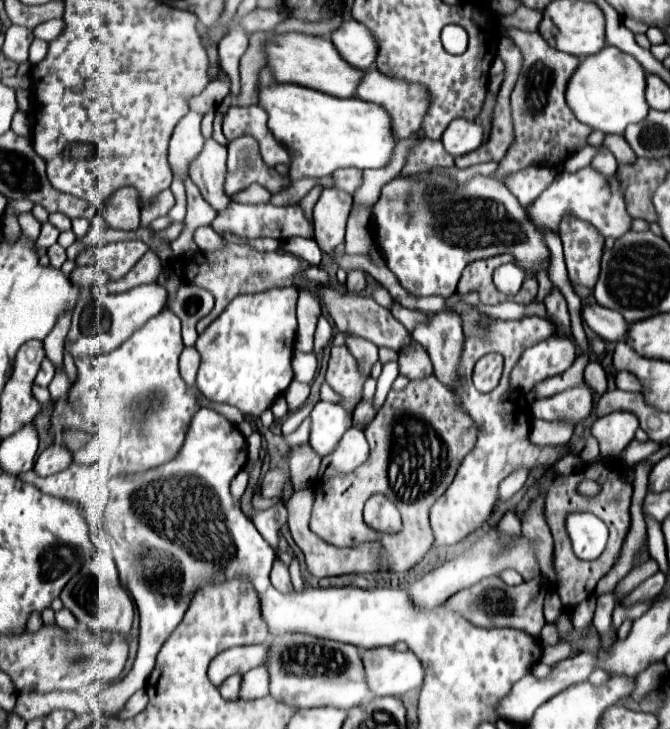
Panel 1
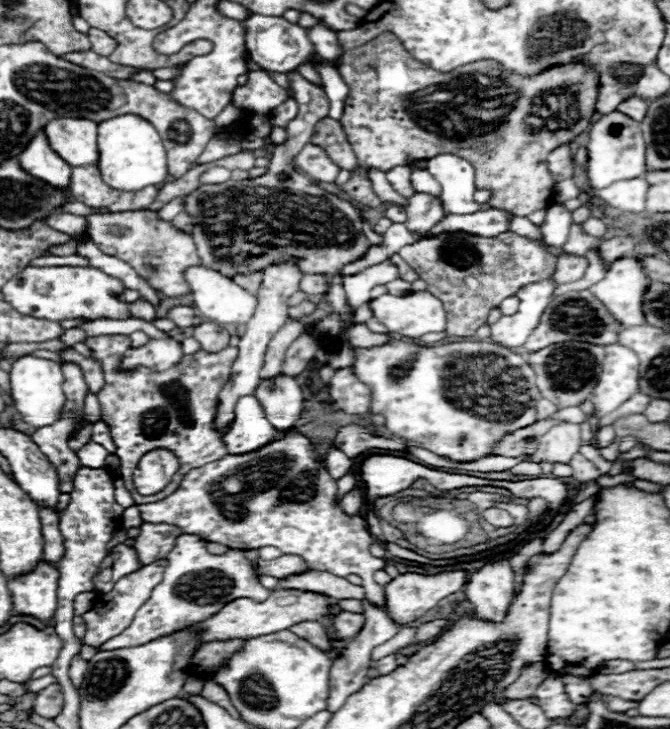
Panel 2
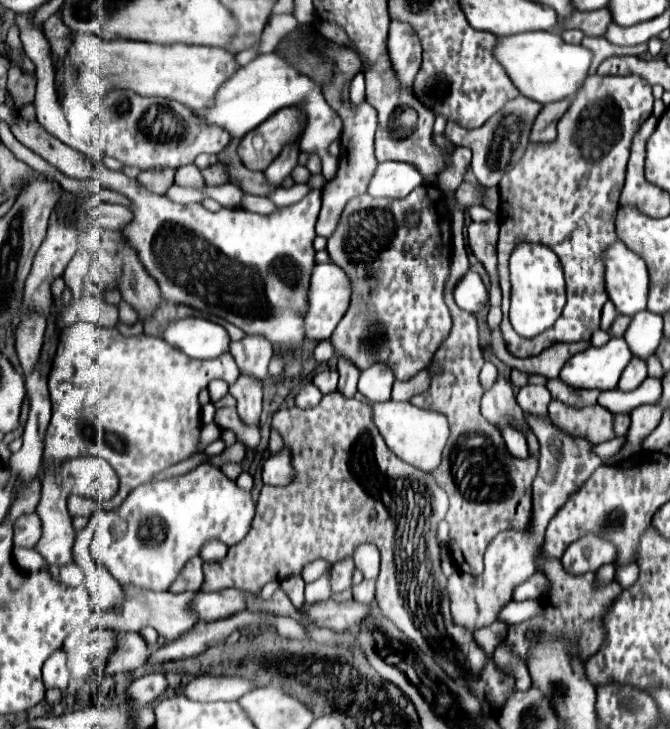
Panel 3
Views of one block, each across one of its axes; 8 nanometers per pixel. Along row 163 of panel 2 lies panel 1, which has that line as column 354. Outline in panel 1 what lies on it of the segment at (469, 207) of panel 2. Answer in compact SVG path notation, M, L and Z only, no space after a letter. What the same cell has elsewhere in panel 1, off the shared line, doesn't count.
M350 428L344 434L344 472L358 468L368 458L368 442L364 432L358 428Z

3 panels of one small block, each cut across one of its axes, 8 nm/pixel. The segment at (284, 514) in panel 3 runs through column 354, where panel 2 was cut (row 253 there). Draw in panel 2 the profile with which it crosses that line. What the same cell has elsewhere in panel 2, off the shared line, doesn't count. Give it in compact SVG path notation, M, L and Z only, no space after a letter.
M466 232L422 238L408 246L406 264L426 282L426 290L442 300L448 318L446 334L464 338L474 336L486 324L488 312L498 308L504 298L514 296L524 284L548 278L548 252L538 242L514 232L504 232L492 240L466 236Z

